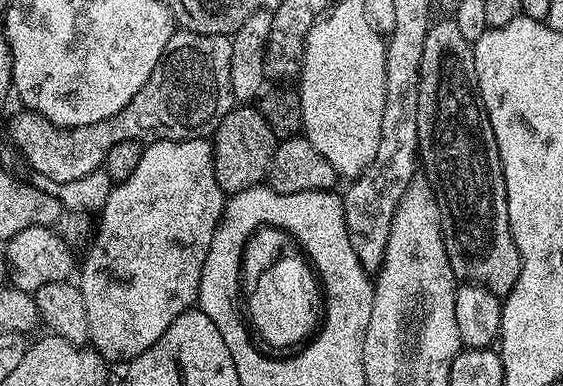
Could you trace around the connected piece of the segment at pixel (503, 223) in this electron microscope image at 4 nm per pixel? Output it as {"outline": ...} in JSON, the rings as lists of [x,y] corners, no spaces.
{"outline":[[[453,19],[447,21],[436,20],[430,26],[425,35],[425,51],[421,51],[421,67],[419,68],[419,94],[417,95],[417,135],[419,136],[418,160],[427,170],[425,176],[433,187],[435,198],[441,211],[441,223],[443,224],[443,238],[445,239],[445,255],[449,255],[449,267],[453,267],[456,278],[460,282],[489,287],[500,299],[506,298],[513,291],[517,279],[521,275],[521,255],[517,251],[517,243],[513,243],[513,235],[509,227],[509,203],[505,191],[505,175],[501,155],[497,151],[497,139],[493,135],[493,127],[489,123],[487,109],[483,106],[483,100],[479,94],[477,83],[477,67],[475,66],[475,50],[472,42],[464,39],[457,23]]]}

